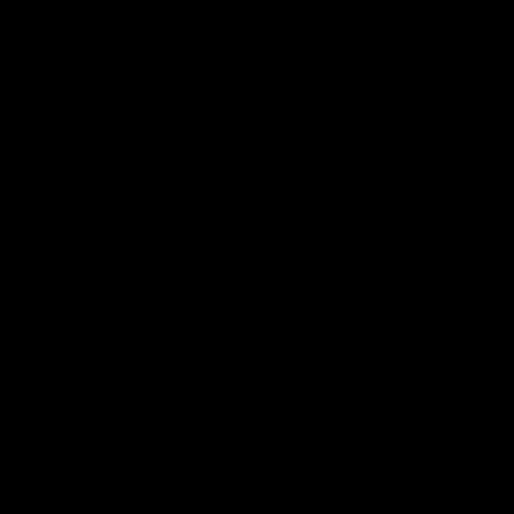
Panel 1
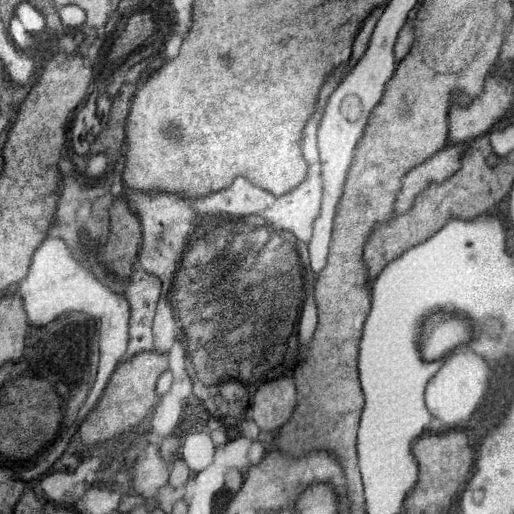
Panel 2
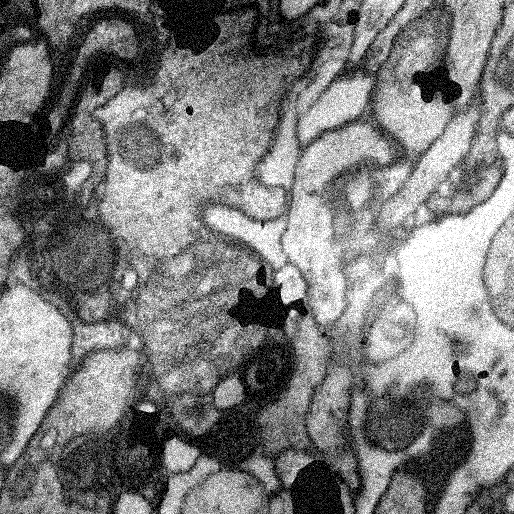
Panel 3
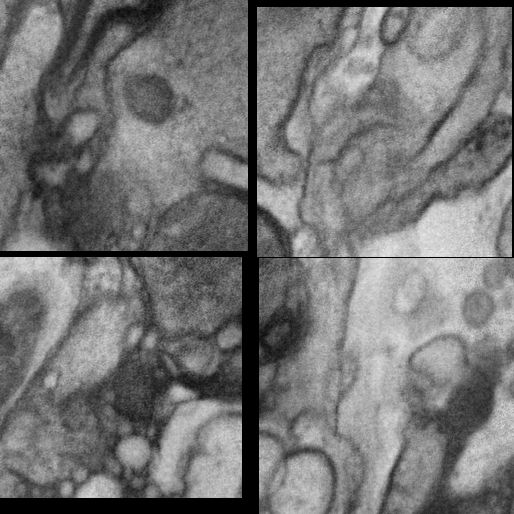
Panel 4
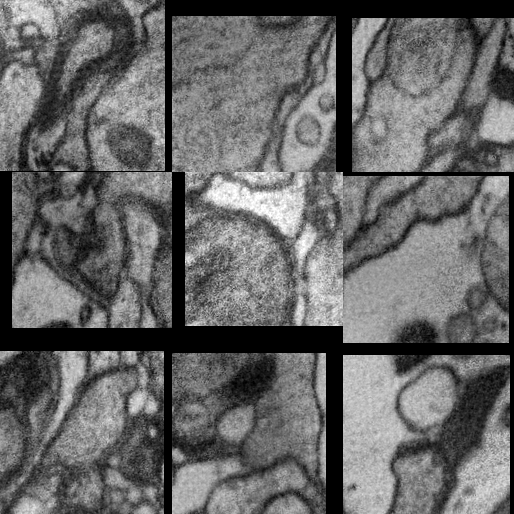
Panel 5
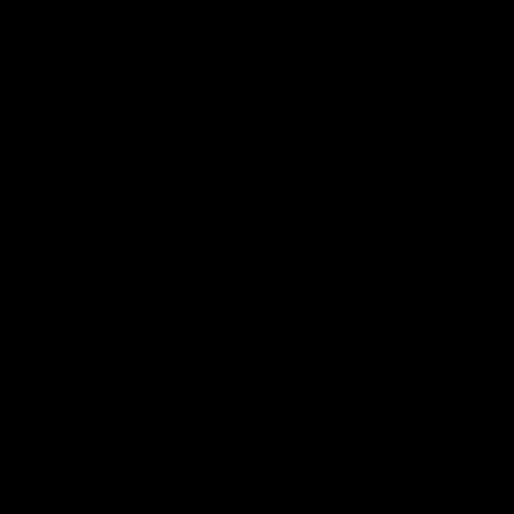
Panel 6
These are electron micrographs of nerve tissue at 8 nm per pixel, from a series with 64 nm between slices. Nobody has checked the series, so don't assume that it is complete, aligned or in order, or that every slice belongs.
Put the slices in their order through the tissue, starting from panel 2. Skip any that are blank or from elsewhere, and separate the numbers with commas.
2, 5, 4, 3

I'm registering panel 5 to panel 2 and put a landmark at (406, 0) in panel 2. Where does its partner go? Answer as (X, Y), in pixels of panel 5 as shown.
(372, 22)

